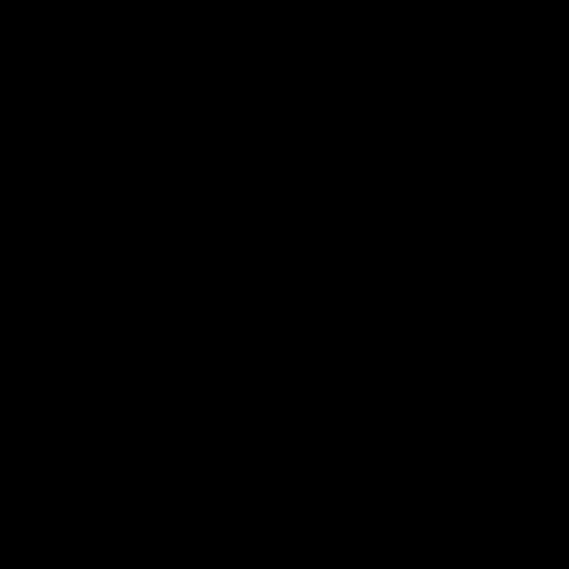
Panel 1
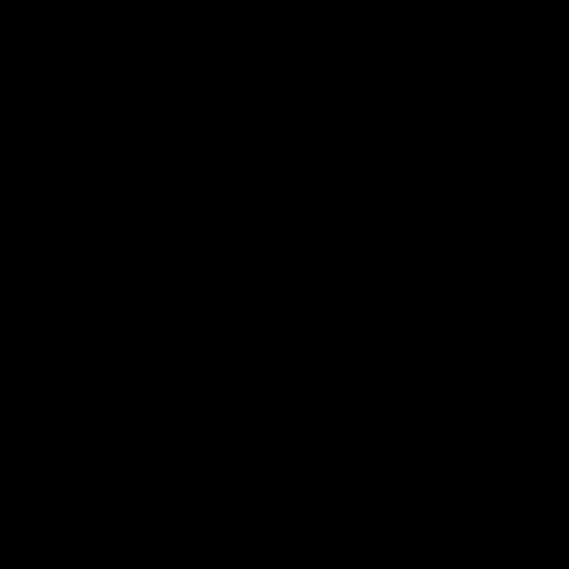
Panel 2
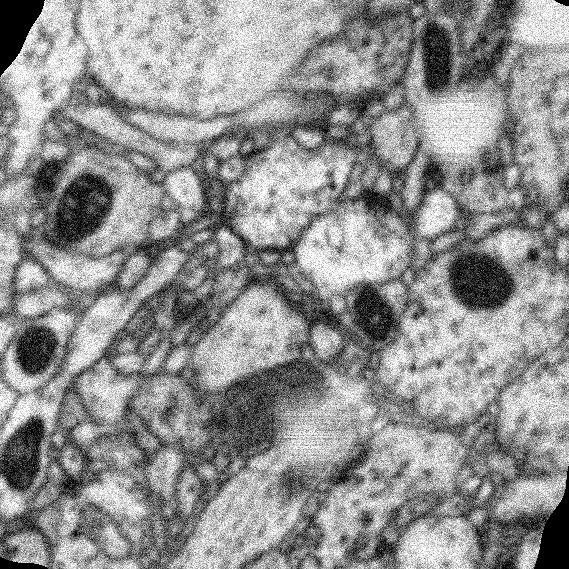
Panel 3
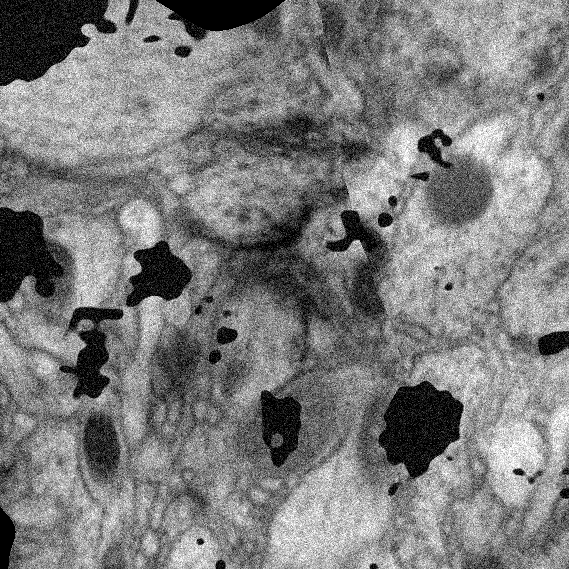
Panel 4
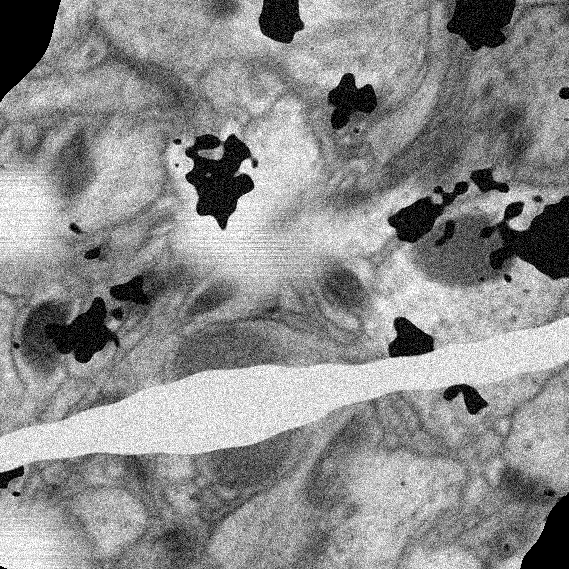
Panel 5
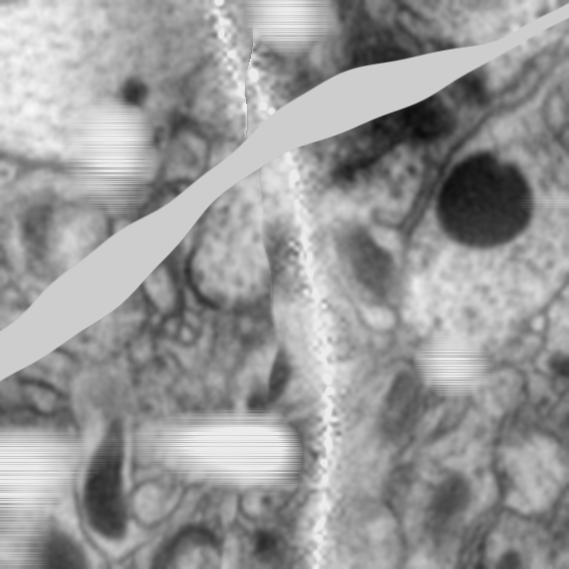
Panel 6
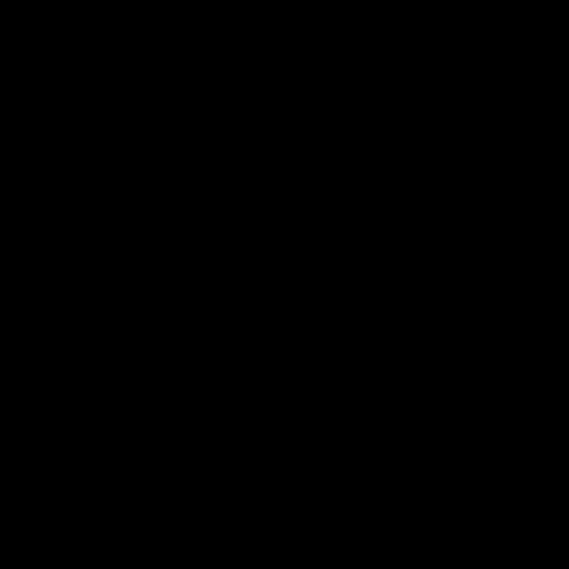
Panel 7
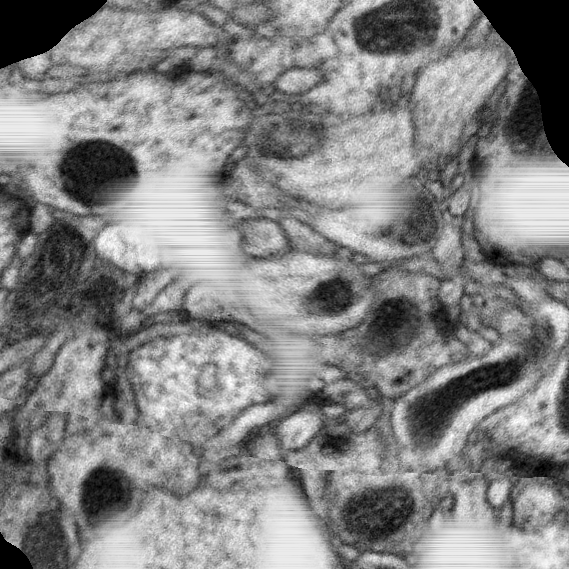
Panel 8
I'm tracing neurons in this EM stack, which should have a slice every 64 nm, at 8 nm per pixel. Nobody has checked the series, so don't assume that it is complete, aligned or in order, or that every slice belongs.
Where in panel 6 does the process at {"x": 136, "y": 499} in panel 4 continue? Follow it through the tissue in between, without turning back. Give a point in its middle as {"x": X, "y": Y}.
{"x": 194, "y": 498}

